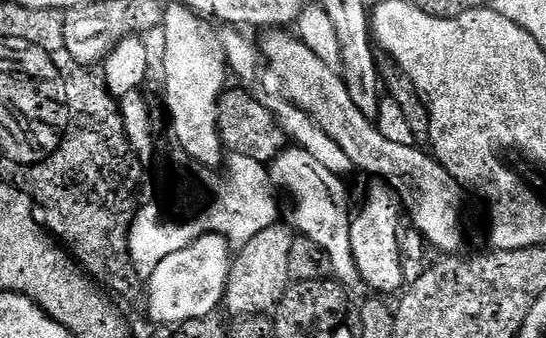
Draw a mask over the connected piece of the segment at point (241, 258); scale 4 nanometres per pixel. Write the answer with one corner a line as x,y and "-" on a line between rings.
286,221
272,222
271,227
256,230
246,240
243,248
238,248
231,265
231,275
227,278
227,292
223,294
223,303
235,315
263,315
274,312
283,294
292,286
293,280
289,269
289,257
297,232

